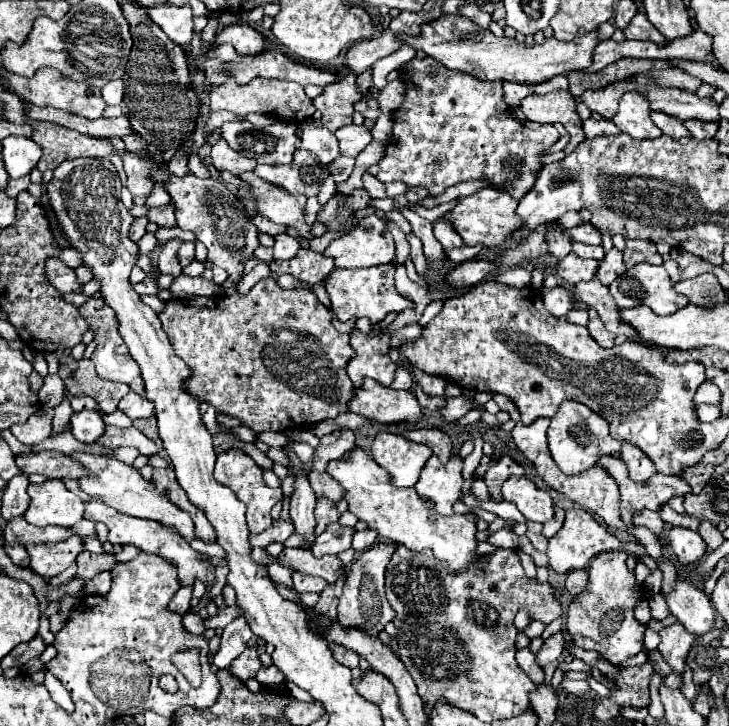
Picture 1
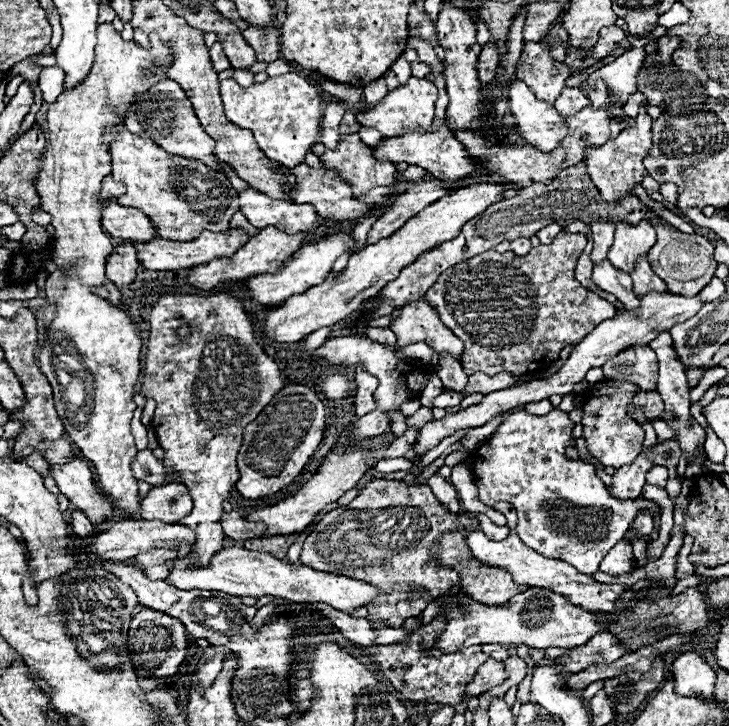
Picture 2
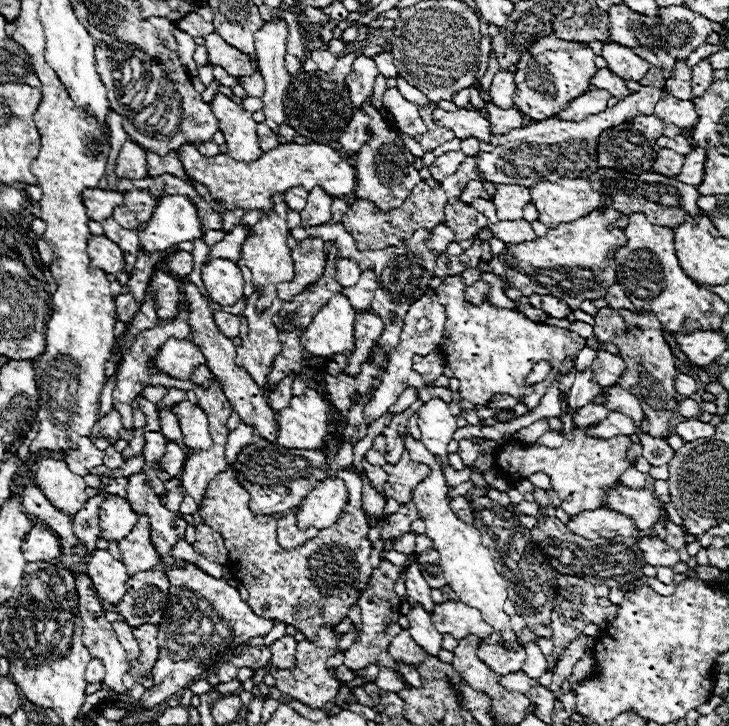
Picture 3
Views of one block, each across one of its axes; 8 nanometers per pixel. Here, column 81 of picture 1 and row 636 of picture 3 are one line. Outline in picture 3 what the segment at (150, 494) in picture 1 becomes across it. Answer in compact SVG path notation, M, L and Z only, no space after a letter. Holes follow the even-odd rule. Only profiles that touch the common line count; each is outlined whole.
M446 600L442 604L436 604L430 618L440 634L450 634L456 640L468 634L488 638L494 632L492 626L482 620L482 614L476 608L470 608L460 600Z

